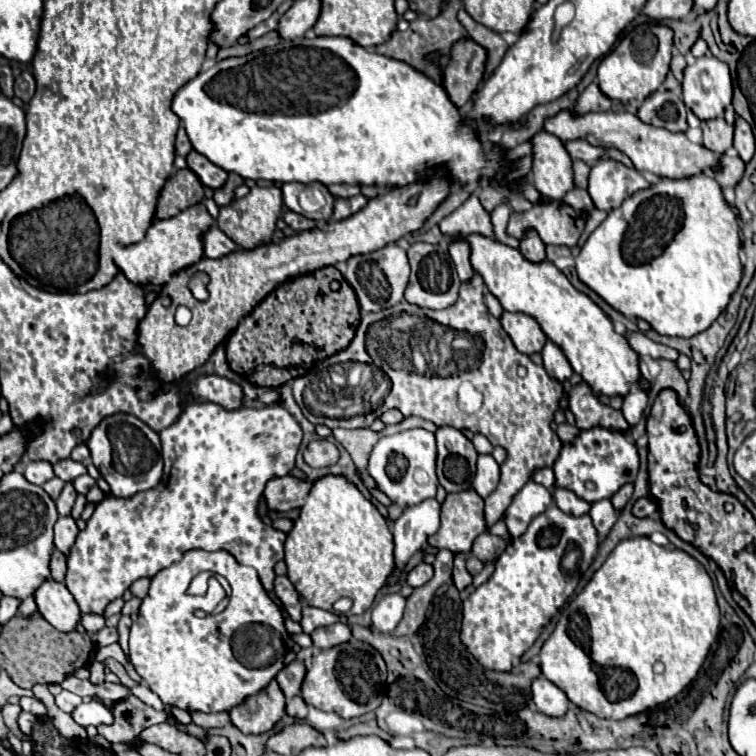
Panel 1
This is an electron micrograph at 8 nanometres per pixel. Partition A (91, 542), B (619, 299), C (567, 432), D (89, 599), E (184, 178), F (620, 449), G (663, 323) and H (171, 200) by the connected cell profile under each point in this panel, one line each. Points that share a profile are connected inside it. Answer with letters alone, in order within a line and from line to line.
A D
B G
C
E H
F

